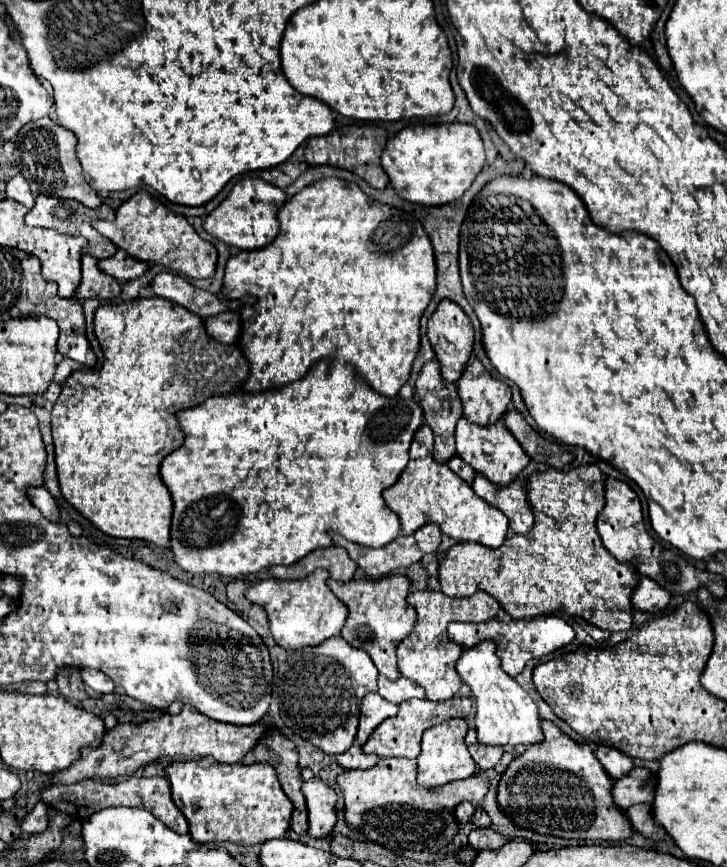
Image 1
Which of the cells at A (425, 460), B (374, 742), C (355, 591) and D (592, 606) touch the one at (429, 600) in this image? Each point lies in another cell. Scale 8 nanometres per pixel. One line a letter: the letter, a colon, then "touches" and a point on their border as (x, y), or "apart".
A: apart
B: touches (440, 701)
C: touches (409, 634)
D: touches (471, 595)

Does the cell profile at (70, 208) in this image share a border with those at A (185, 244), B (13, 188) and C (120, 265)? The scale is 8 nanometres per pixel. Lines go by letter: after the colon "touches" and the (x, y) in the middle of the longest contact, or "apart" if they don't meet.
A: touches (104, 219)
B: touches (34, 204)
C: apart

